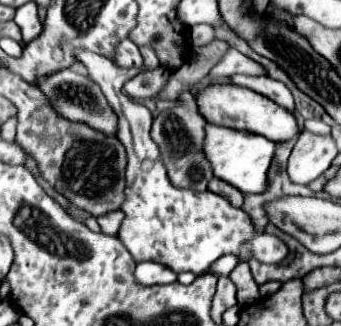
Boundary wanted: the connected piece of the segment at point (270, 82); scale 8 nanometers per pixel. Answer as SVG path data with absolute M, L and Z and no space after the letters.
M232 75L230 83L252 89L252 91L276 101L278 105L282 105L286 109L294 109L294 99L292 99L292 93L288 91L288 87L266 75L256 75L256 77L254 75Z

